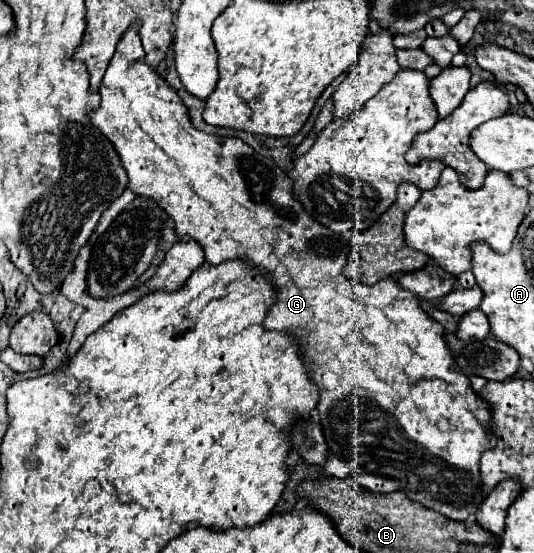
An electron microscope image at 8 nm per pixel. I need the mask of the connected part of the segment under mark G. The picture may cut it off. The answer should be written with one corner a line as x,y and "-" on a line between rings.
140,21
132,23
126,33
122,35
122,39
116,45
116,53
108,63
108,69
104,73
102,85
100,85
100,107
88,113
88,119
94,127
100,129
100,133
114,145
122,167
128,173
128,189
134,191
140,197
152,199
158,203
160,209
164,209
174,225
176,225
176,235
178,239
192,239
196,241
202,249
204,249
204,259
210,265
220,265
224,261
232,261
232,259
244,259
248,263
252,263
258,269
264,269
264,273
272,279
274,289
276,289
276,303
272,303
272,307
268,309
268,315
264,317
262,325
268,331
290,331
292,335
298,335
298,339
302,341
302,361
304,367
308,369
310,381
320,389
320,397
318,397
318,413
320,413
320,423
330,447
330,453
338,459
342,459
348,467
350,473
358,479
358,483
374,493
392,493
392,491
402,491
406,493
412,501
422,503
428,509
434,509
442,515
446,515
448,519
454,521
462,521
462,523
472,523
474,521
474,513
478,509
478,505
482,503
484,495
482,495
482,483
480,483
480,455
488,449
494,447
494,435
490,431
490,411
488,405
484,401
478,399
478,395
470,389
470,379
464,379
464,375
452,371
452,353
446,347
446,341
442,337
444,329
442,325
438,325
432,317
428,317
422,307
418,297
412,291
402,289
394,279
382,279
380,283
366,287
360,285
352,279
348,279
344,275
344,267
348,263
348,255
352,253
352,247
348,243
348,239
352,237
350,233
334,233
328,231
328,227
320,227
314,219
310,219
308,215
304,215
304,207
300,207
300,201
294,199
292,195
292,181
288,179
288,175
270,159
254,153
246,143
242,143
240,139
234,137
214,137
208,133
202,133
198,129
192,127
190,119
188,119
188,109
182,103
182,99
176,95
176,91
150,67
144,63
144,49
138,37
138,29
140,29

